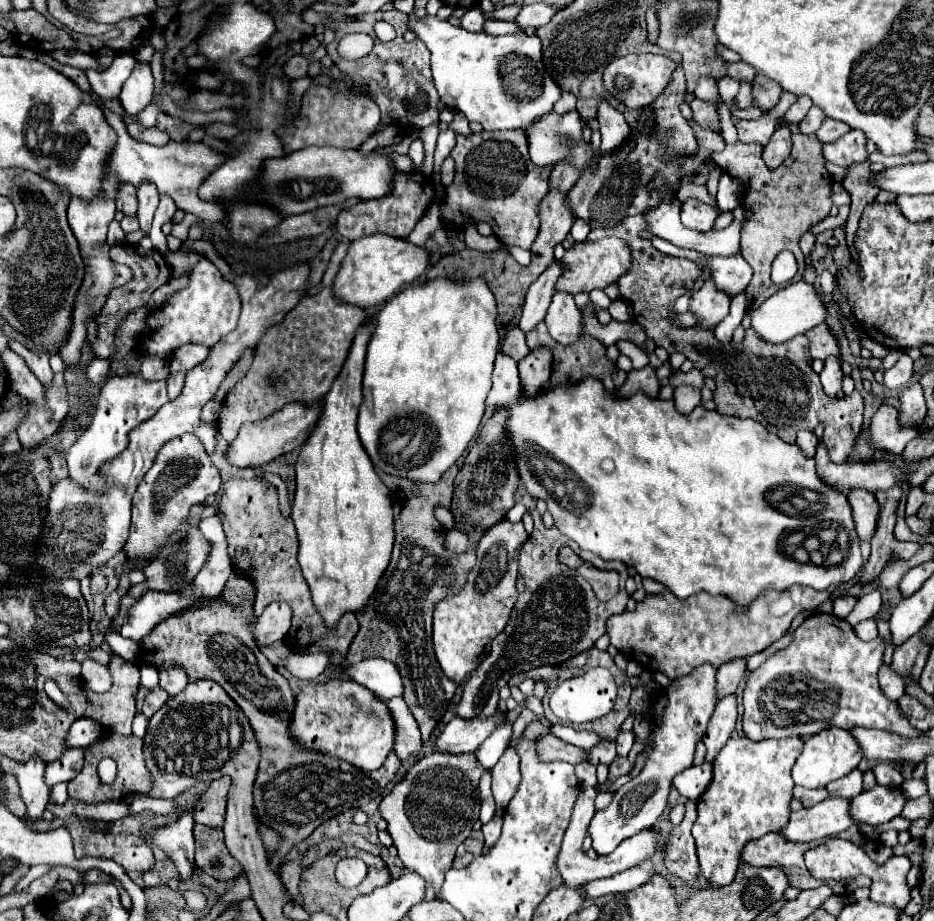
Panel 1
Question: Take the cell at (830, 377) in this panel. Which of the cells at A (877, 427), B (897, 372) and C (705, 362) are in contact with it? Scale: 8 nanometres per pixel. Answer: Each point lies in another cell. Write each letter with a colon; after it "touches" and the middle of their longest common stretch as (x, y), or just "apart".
A: apart
B: apart
C: touches (822, 388)

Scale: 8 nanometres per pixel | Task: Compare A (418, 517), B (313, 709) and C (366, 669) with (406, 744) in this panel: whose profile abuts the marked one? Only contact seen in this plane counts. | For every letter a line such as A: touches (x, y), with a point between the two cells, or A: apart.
A: touches (413, 717)
B: touches (392, 722)
C: touches (392, 697)

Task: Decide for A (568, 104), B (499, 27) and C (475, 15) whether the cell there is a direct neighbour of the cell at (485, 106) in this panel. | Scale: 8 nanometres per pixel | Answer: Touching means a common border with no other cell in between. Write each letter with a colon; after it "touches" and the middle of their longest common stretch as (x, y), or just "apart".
A: touches (556, 101)
B: touches (499, 34)
C: touches (469, 30)

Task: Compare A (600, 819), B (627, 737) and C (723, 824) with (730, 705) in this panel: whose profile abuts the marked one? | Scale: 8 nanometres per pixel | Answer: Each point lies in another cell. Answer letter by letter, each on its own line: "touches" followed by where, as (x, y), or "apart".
A: touches (708, 720)
B: apart
C: touches (720, 750)

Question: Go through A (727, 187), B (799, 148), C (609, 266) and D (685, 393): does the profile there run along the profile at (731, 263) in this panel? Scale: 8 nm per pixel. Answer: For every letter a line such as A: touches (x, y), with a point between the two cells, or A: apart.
A: apart
B: touches (750, 266)
C: apart
D: apart

